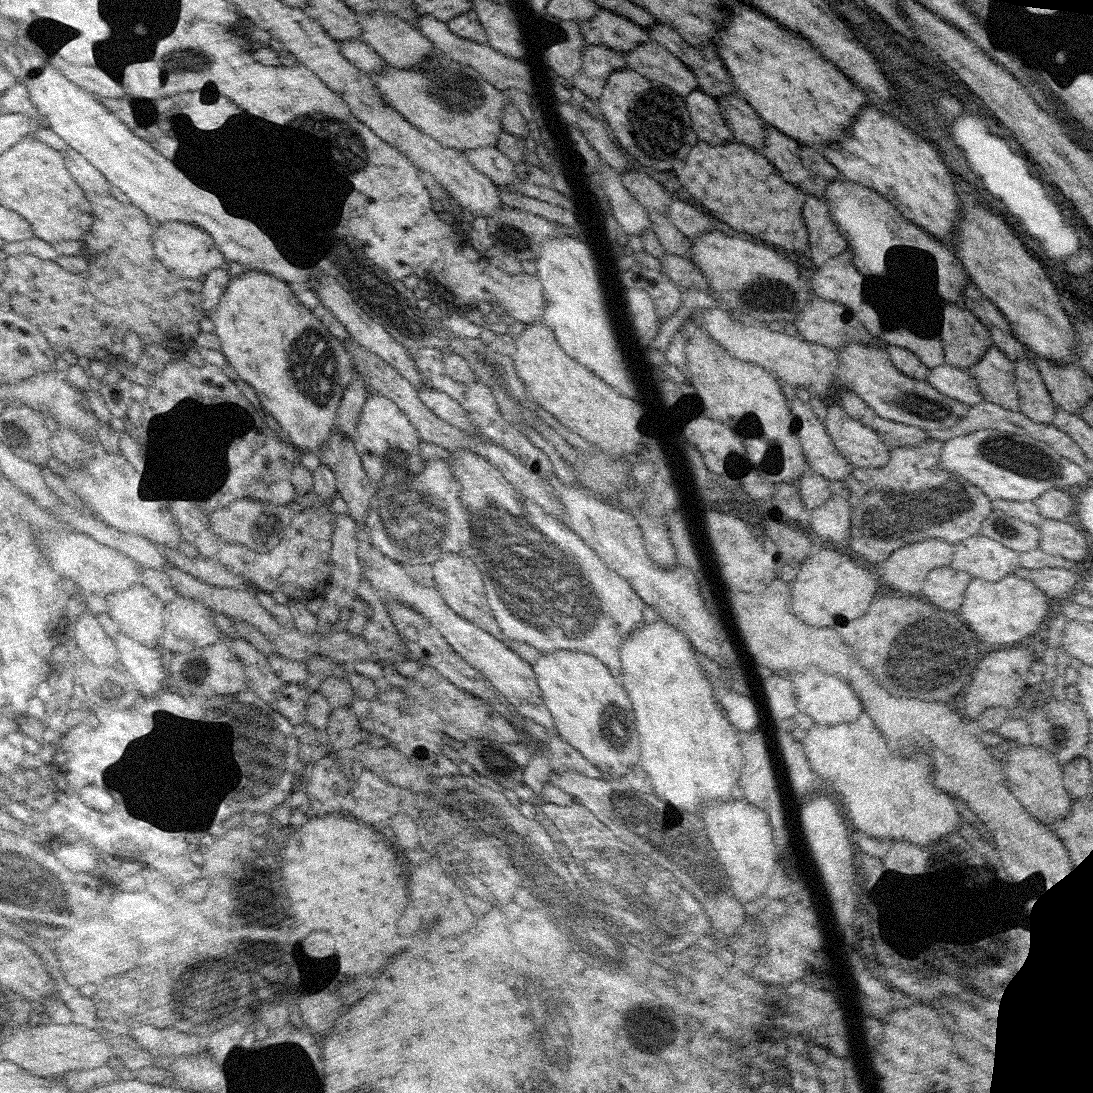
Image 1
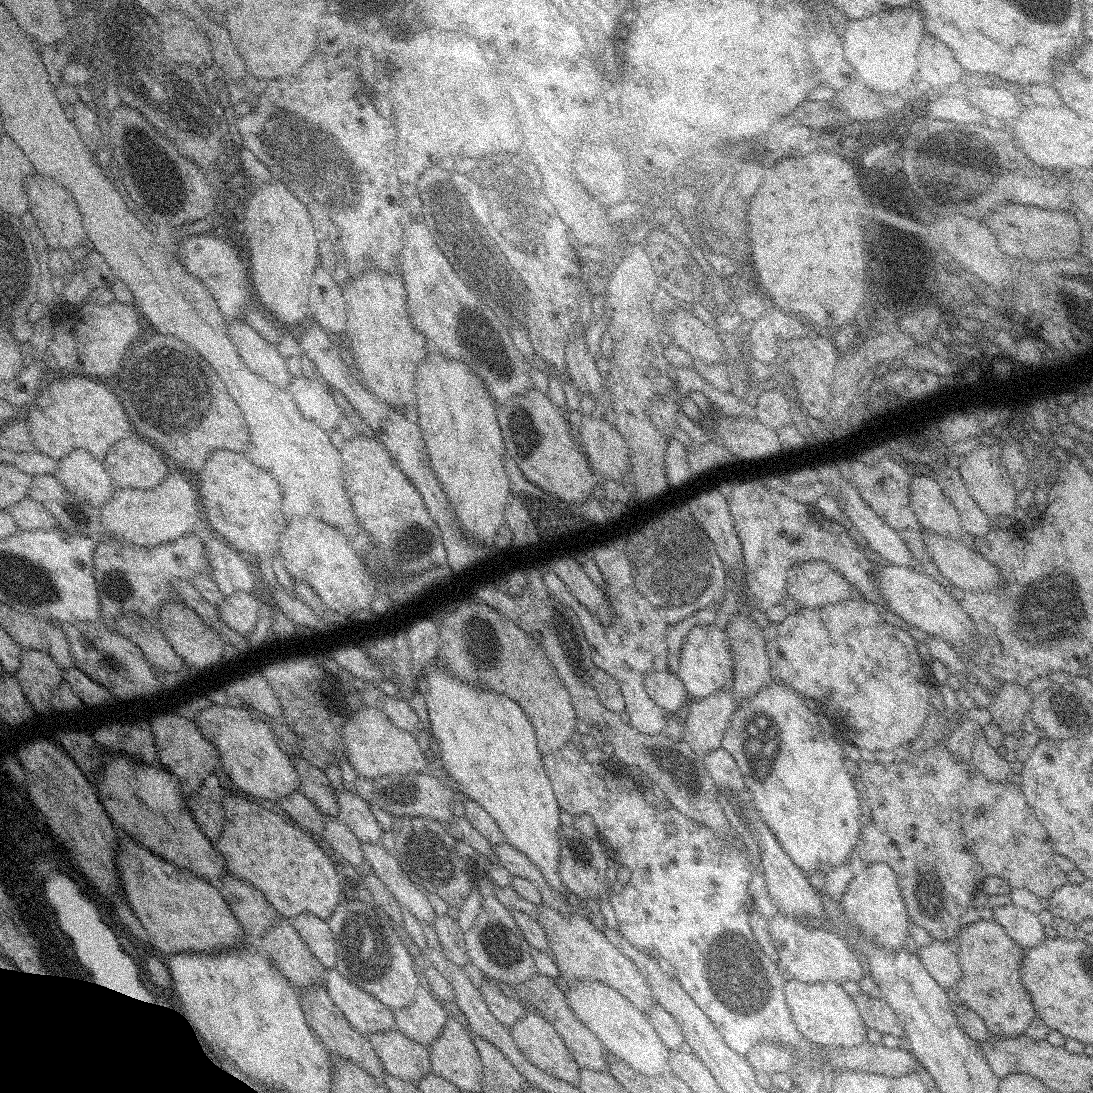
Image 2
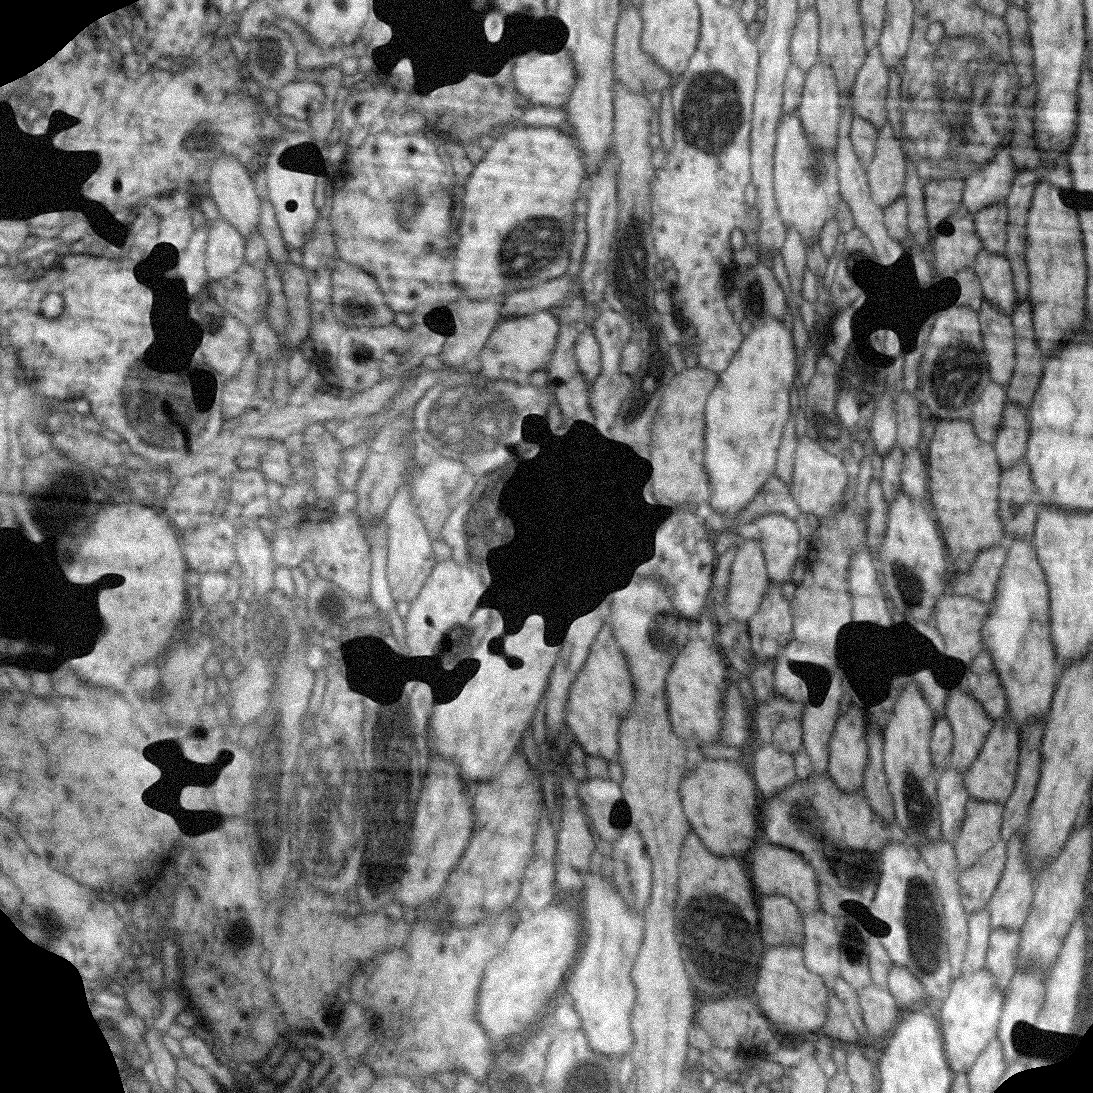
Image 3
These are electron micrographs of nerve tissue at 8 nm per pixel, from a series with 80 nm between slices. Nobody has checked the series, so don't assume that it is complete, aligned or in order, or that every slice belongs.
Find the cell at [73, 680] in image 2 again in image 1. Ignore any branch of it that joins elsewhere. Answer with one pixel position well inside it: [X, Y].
[955, 383]

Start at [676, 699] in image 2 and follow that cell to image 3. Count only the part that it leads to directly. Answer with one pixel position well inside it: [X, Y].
[586, 346]

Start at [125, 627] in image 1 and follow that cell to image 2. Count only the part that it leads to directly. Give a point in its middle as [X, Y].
[935, 511]

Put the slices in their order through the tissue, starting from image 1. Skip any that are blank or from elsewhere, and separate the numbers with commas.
1, 3, 2

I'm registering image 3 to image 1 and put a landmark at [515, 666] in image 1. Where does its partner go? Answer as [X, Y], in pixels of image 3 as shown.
[418, 557]

